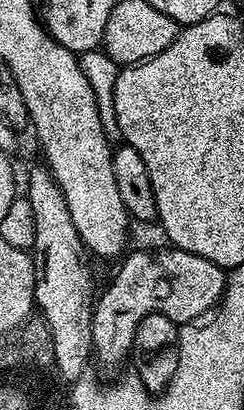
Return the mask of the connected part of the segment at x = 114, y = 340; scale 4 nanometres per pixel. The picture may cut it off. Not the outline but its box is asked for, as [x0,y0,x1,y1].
[91,248,228,365]

